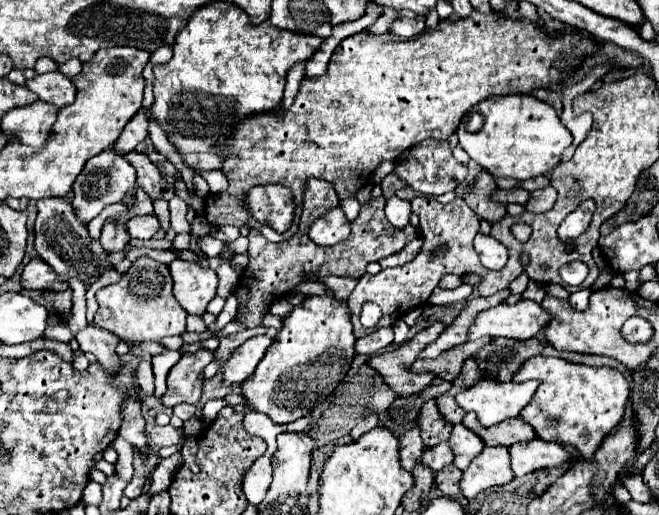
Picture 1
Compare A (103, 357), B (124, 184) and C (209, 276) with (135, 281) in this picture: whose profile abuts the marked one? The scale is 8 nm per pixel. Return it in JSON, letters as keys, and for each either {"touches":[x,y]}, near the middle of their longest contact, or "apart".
{"A":{"touches":[106,330]},"B":"apart","C":{"touches":[173,294]}}

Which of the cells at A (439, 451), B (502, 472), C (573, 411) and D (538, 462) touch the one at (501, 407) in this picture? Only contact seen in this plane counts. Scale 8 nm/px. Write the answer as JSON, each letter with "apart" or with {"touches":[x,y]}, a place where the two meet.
{"A":"apart","B":"apart","C":{"touches":[533,394]},"D":"apart"}

